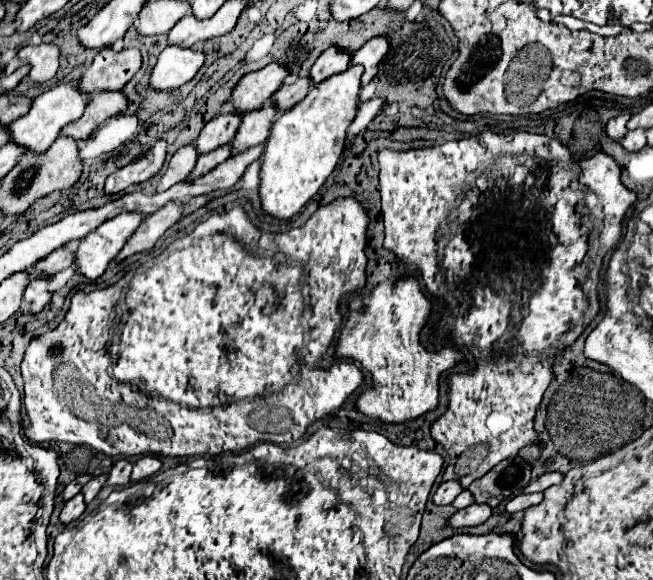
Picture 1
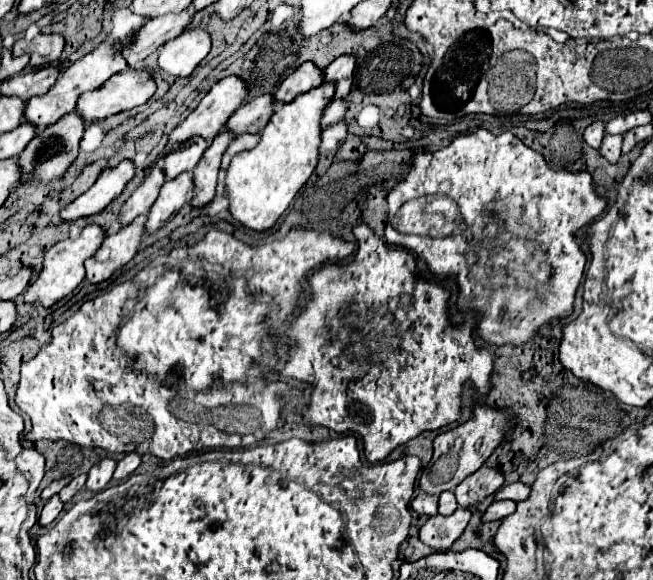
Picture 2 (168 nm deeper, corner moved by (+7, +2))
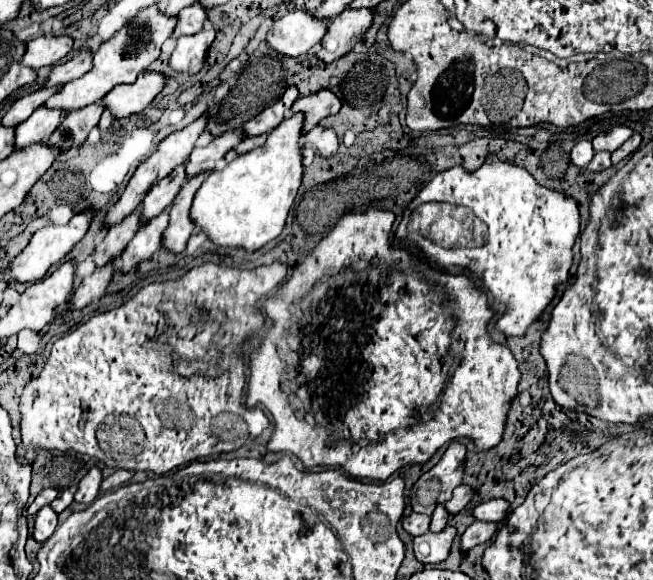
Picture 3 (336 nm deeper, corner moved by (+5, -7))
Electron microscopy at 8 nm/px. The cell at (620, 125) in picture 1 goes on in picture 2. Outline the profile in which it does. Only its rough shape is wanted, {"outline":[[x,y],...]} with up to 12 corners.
{"outline":[[593,122],[583,130],[583,140],[599,148],[603,140],[603,122]]}

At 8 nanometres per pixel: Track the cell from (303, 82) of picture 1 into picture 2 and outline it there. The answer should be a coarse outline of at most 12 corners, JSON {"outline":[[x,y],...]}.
{"outline":[[259,96],[227,120],[231,134],[255,134],[273,116],[271,96]]}

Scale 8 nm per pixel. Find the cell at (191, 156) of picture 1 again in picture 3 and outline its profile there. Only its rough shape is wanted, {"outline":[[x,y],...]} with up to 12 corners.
{"outline":[[137,211],[109,227],[95,247],[101,267],[119,257],[139,229]]}

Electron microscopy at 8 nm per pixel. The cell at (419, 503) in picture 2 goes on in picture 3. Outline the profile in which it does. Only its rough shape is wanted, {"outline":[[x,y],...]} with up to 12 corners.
{"outline":[[411,513],[403,529],[417,537],[429,531],[431,517]]}

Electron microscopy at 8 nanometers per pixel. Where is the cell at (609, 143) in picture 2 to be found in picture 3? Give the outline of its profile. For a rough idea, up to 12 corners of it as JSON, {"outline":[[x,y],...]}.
{"outline":[[595,153],[587,165],[589,171],[605,171],[611,167],[611,153]]}

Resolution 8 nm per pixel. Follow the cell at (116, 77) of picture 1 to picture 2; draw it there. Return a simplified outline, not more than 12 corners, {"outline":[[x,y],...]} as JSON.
{"outline":[[189,10],[149,20],[129,48],[133,68],[167,40],[185,32]]}

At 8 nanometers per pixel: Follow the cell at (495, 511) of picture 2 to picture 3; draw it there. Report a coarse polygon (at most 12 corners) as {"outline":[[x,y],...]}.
{"outline":[[473,523],[461,537],[469,551],[497,533],[497,523]]}

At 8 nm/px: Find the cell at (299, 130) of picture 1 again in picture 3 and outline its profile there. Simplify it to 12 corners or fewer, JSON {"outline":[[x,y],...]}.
{"outline":[[305,115],[203,181],[191,219],[251,253],[279,237],[303,177]]}

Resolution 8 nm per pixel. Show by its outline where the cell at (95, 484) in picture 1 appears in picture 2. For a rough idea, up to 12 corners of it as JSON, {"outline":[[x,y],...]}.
{"outline":[[87,474],[73,478],[59,498],[67,504],[85,484]]}

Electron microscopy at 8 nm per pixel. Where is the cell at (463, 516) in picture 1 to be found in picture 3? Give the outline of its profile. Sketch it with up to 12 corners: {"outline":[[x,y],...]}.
{"outline":[[457,529],[413,537],[421,563],[441,563],[451,553]]}

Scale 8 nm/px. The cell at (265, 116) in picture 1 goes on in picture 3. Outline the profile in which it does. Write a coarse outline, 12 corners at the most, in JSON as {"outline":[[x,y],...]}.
{"outline":[[207,175],[189,179],[175,197],[163,245],[173,253],[187,247],[195,231],[189,215]]}

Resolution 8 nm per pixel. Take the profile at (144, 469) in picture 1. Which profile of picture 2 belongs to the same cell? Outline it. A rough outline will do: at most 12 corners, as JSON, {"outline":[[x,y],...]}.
{"outline":[[139,454],[117,462],[113,480],[123,480],[141,464]]}

